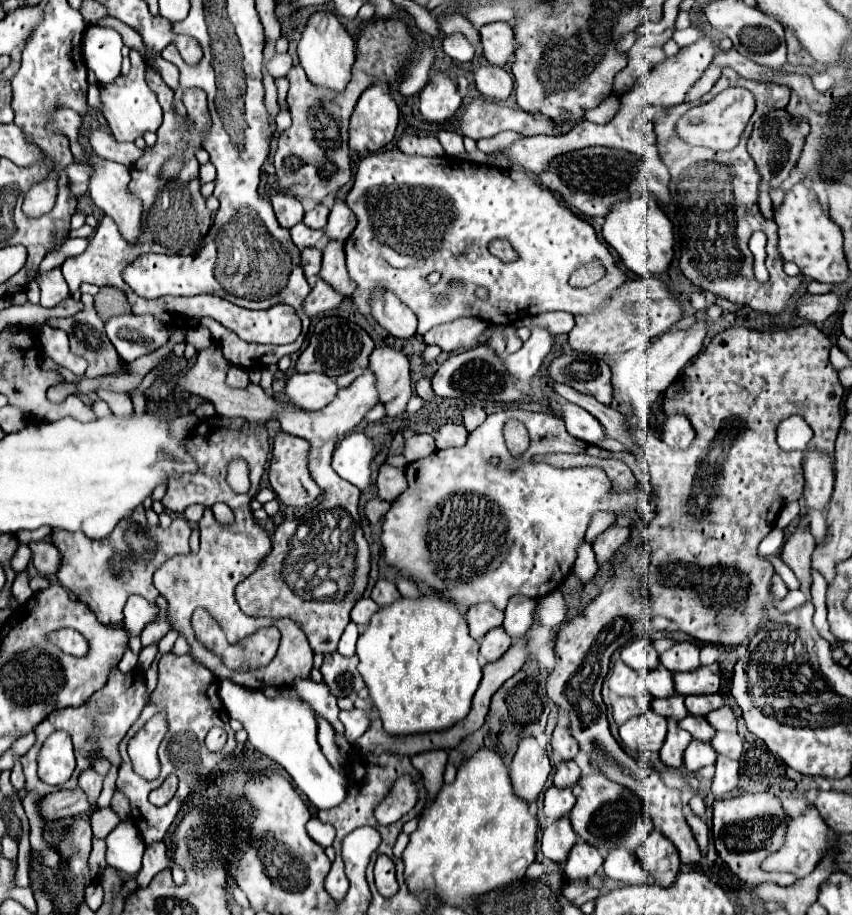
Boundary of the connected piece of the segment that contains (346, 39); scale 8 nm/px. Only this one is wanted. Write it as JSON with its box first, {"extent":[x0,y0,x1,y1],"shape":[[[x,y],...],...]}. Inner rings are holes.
{"extent":[297,12,355,92],"shape":[[[315,12],[301,36],[301,42],[297,46],[299,52],[299,62],[307,74],[307,78],[317,86],[333,92],[345,90],[351,78],[351,70],[355,64],[355,42],[353,38],[345,32],[341,22],[337,20],[335,14],[331,12]]]}

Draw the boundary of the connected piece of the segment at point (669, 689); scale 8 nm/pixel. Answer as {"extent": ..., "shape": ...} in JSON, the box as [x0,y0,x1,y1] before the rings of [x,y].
{"extent":[643,666,675,698],"shape":[[[659,666],[657,670],[649,670],[649,672],[643,672],[643,678],[645,678],[645,684],[647,684],[647,690],[655,696],[655,698],[671,698],[675,694],[675,688],[673,688],[673,674]]]}

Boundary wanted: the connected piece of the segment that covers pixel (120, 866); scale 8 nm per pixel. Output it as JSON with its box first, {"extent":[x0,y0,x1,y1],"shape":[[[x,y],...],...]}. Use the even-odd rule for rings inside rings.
{"extent":[105,820,145,876],"shape":[[[125,820],[105,840],[107,864],[127,876],[137,876],[145,852],[145,842],[137,832],[137,826],[133,826],[131,820]]]}

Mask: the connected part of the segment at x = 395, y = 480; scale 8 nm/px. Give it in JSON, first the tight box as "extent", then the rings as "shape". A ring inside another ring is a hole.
{"extent":[377,464,407,502],"shape":[[[381,464],[377,476],[377,488],[379,488],[379,496],[381,500],[393,502],[395,498],[399,498],[399,494],[405,492],[407,486],[407,478],[405,478],[405,468],[395,468],[389,464]]]}

